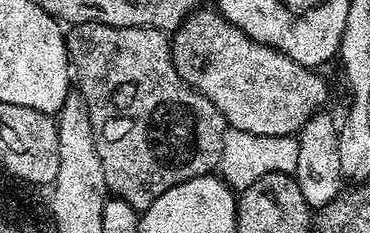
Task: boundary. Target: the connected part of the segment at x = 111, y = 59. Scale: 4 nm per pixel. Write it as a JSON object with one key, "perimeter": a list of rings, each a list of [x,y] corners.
{"perimeter":[[[76,23],[65,32],[65,36],[66,51],[70,55],[72,75],[76,80],[76,91],[77,94],[84,97],[84,101],[88,105],[88,117],[92,121],[96,149],[100,153],[100,161],[104,165],[104,181],[111,196],[123,199],[132,209],[141,213],[149,209],[152,201],[156,201],[156,197],[168,193],[168,189],[172,189],[184,181],[192,181],[192,177],[209,175],[221,164],[224,137],[228,130],[226,118],[220,113],[220,109],[216,109],[216,105],[212,105],[212,101],[208,101],[208,97],[204,97],[199,91],[192,89],[192,85],[188,85],[184,81],[184,77],[180,77],[180,73],[176,73],[176,65],[172,61],[170,52],[171,36],[167,32],[151,27],[113,27],[103,23]]]}

